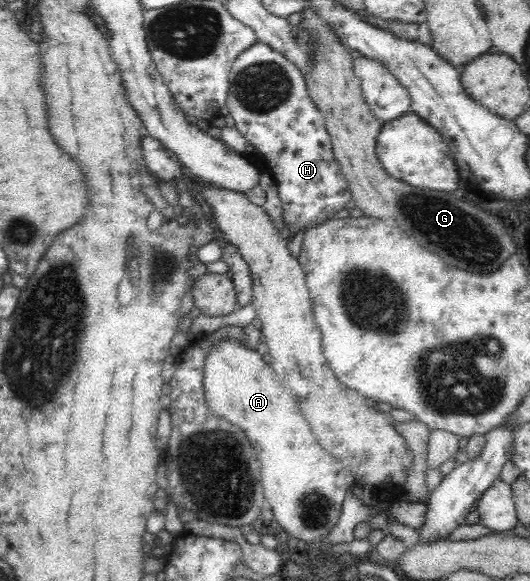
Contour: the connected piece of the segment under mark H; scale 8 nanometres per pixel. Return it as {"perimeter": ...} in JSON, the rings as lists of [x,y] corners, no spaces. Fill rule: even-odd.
{"perimeter":[[[255,41],[251,47],[239,53],[228,79],[229,117],[245,137],[247,145],[253,145],[255,153],[261,155],[264,170],[276,181],[281,200],[281,222],[285,224],[289,236],[292,238],[299,231],[307,231],[328,222],[345,211],[345,206],[352,200],[352,193],[334,156],[324,117],[309,97],[302,71],[273,47]]]}

